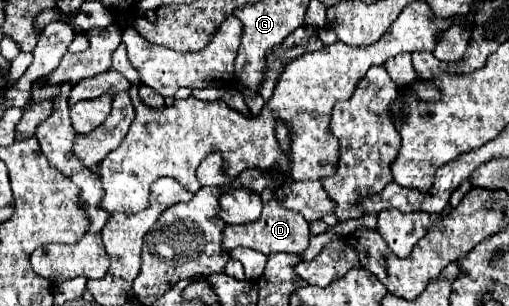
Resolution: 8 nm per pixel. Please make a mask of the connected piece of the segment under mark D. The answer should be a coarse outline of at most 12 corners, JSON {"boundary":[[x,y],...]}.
{"boundary":[[270,198],[256,222],[226,226],[222,248],[302,254],[312,234],[302,214]]}

